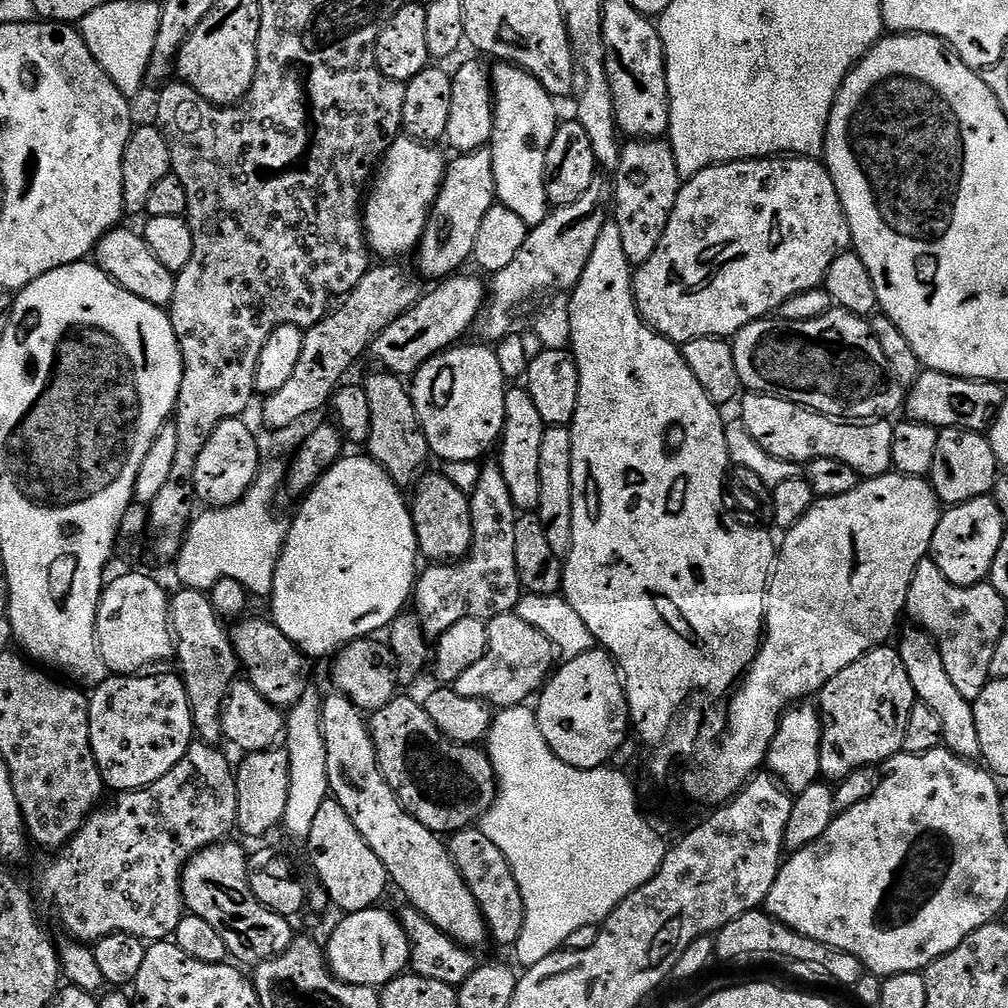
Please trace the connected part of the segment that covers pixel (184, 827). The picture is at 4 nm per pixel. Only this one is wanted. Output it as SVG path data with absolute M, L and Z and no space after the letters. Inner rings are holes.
M194 742L186 750L182 762L170 770L158 782L154 782L149 788L139 788L136 792L121 792L115 798L109 808L101 807L89 816L87 822L82 826L68 847L59 853L60 856L44 872L44 888L48 891L48 896L52 899L52 904L56 907L56 912L60 915L60 920L64 923L64 928L69 937L77 942L95 942L106 938L115 932L137 936L139 940L145 942L164 942L175 937L176 927L180 920L185 919L186 909L184 907L184 891L182 890L182 877L184 867L192 857L197 856L201 850L229 839L228 836L236 828L236 815L238 814L238 794L236 793L236 774L234 764L231 764L226 757L220 753L219 747L203 742Z

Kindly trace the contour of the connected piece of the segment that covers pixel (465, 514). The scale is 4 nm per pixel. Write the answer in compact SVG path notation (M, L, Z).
M429 471L415 485L416 497L411 497L412 521L416 531L416 546L428 562L455 562L463 560L472 545L474 526L470 514L470 496L444 476L443 471Z

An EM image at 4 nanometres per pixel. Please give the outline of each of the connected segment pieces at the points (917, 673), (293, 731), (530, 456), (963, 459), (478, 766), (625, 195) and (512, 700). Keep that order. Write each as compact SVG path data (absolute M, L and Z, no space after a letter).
M908 626L908 629L904 633L902 632L899 633L899 636L901 636L900 644L898 643L902 666L906 666L906 674L910 674L910 686L914 686L914 694L917 701L930 706L930 710L934 710L934 714L938 714L938 718L942 722L943 747L947 748L960 760L979 761L982 757L982 745L978 743L978 726L974 726L972 701L962 698L962 694L958 694L958 689L954 686L954 682L950 682L950 674L946 674L946 666L942 666L942 654L939 646L923 628Z
M315 690L302 694L295 707L286 712L286 751L290 766L290 795L286 798L286 814L283 831L288 831L294 839L307 841L310 830L314 827L314 817L318 814L325 800L329 799L328 771L326 770L326 742L324 730L320 727L322 696Z
M509 387L504 393L506 414L504 415L504 430L500 433L498 463L502 470L502 478L506 478L506 486L510 490L510 498L514 498L514 506L521 513L536 512L538 498L542 491L539 476L540 451L542 451L542 434L546 425L538 415L534 401L530 399L527 387Z
M946 428L940 432L930 483L941 505L951 506L970 502L970 498L987 496L995 489L997 479L994 450L990 450L990 442L984 432L971 432L965 428Z
M397 695L379 712L371 713L370 731L390 790L394 790L400 805L431 832L451 834L473 827L492 808L497 793L496 775L487 751L471 744L456 744L443 736L430 722L419 699Z
M667 139L632 140L620 149L620 161L614 173L616 179L616 216L614 223L622 230L622 250L626 250L628 263L639 266L654 254L658 242L662 242L662 234L666 230L666 222L670 222L670 214L674 210L674 202L678 202L682 177L678 174L678 166L674 160L674 150Z
M515 614L495 616L487 621L487 626L488 649L482 659L474 662L474 666L456 680L454 691L462 698L483 700L500 710L523 705L543 689L553 671L553 644L538 629Z

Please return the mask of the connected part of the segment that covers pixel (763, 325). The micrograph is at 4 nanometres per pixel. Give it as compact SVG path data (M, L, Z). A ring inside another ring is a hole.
M834 306L818 318L810 318L810 322L786 322L779 318L755 320L750 326L738 330L730 343L734 350L734 366L738 366L738 378L748 392L777 396L824 416L853 422L895 417L895 412L899 408L901 411L905 403L905 389L890 374L890 366L886 366L886 357L872 333L871 323L845 308Z

